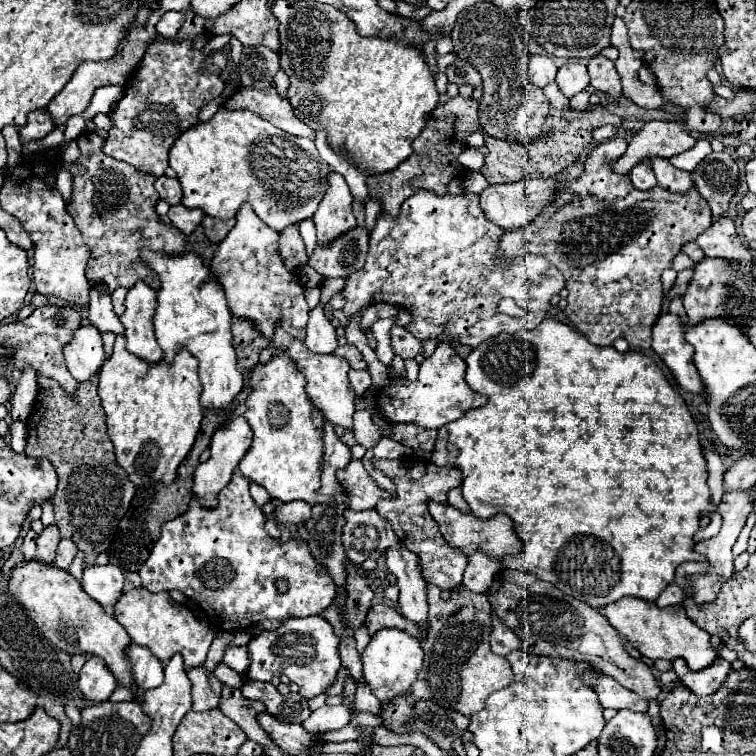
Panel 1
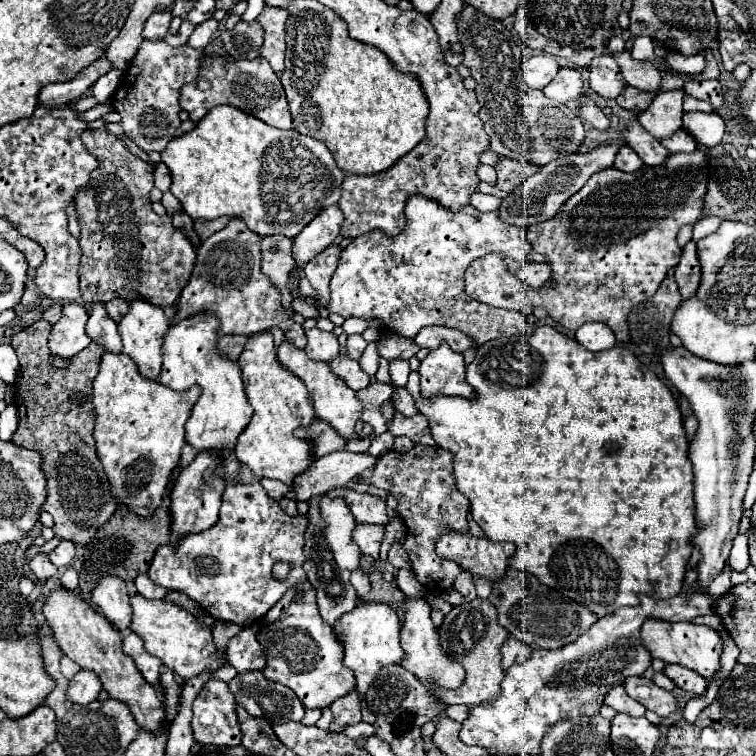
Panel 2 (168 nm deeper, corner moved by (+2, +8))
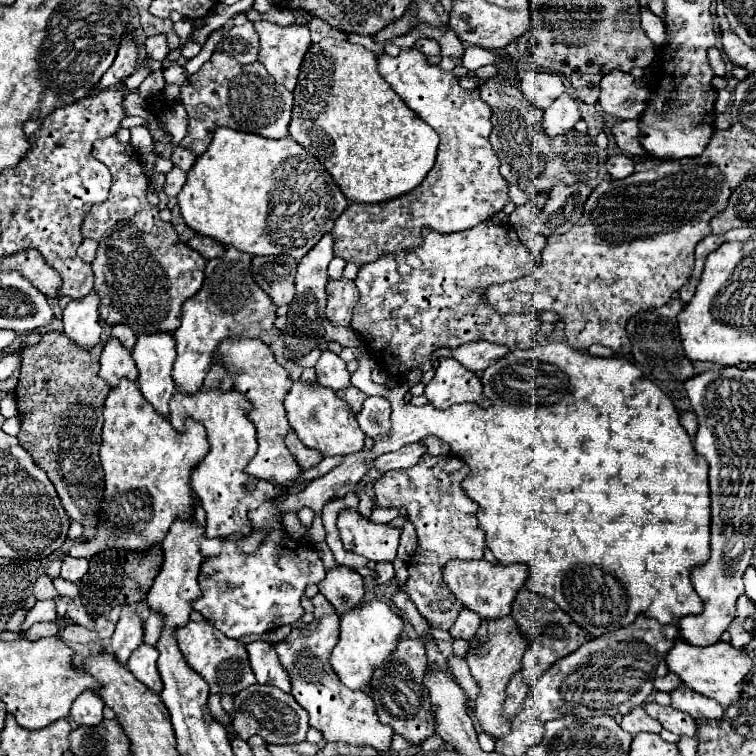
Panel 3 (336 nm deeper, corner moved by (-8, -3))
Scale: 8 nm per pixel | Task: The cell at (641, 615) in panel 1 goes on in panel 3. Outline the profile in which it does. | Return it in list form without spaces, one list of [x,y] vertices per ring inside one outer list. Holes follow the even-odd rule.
[[[677,640],[665,660],[669,670],[677,674],[693,692],[717,700],[723,708],[729,708],[735,700],[739,700],[739,696],[745,692],[743,686],[747,682],[747,676],[753,670],[753,660],[727,642],[717,642],[713,646],[701,648],[701,646],[691,646],[691,644],[685,644],[683,640]]]

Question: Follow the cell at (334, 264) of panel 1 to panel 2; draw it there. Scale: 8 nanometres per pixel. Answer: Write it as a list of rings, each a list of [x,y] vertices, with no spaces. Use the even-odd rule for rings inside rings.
[[[329,245],[323,253],[319,253],[313,261],[305,265],[305,275],[313,289],[317,291],[317,303],[327,305],[329,303],[329,279],[333,271],[337,269],[341,257],[341,247],[339,245]]]

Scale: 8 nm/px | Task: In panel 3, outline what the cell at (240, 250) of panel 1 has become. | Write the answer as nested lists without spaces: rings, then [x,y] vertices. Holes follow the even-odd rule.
[[[227,248],[225,256],[219,260],[209,260],[205,268],[203,288],[183,304],[181,326],[173,332],[177,344],[177,360],[173,364],[173,380],[177,392],[195,394],[199,392],[205,374],[213,364],[213,352],[217,344],[227,336],[245,336],[245,338],[261,338],[273,354],[279,358],[293,358],[295,354],[285,348],[283,332],[273,326],[275,306],[269,296],[255,284],[251,272],[251,256],[237,252],[235,248]]]

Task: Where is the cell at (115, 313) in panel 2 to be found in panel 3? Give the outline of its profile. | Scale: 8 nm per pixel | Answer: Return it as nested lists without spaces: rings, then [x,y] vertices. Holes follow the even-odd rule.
[[[117,324],[117,326],[113,326],[113,332],[111,332],[129,352],[133,350],[133,346],[135,346],[135,334],[133,334],[133,330],[129,328],[129,326],[125,326],[125,324]]]

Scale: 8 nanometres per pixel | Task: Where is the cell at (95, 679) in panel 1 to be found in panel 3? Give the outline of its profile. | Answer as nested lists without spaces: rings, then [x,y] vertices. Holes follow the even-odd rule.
[[[83,692],[71,706],[71,718],[77,726],[95,726],[103,720],[103,700],[95,692]]]

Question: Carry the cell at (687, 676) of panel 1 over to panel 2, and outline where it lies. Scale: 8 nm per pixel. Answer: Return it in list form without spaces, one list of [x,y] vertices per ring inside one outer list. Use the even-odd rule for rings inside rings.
[[[667,665],[663,671],[669,679],[673,679],[673,683],[693,695],[703,695],[707,691],[709,681],[705,681],[705,677],[701,677],[699,673],[693,673],[691,669],[683,669],[681,665]]]

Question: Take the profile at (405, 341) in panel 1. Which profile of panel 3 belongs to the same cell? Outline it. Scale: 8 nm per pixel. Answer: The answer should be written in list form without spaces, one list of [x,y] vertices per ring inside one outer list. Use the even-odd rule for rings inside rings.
[[[473,342],[473,344],[463,344],[459,348],[453,348],[453,358],[463,364],[471,372],[479,372],[495,364],[501,356],[509,352],[507,346],[501,344],[491,344],[491,342]]]

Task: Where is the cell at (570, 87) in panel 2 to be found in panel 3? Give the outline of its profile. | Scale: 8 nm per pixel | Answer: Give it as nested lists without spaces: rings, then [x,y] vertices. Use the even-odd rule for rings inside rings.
[[[563,94],[545,110],[541,128],[545,136],[553,138],[559,134],[567,134],[579,120],[581,120],[581,112],[579,112],[577,100]]]

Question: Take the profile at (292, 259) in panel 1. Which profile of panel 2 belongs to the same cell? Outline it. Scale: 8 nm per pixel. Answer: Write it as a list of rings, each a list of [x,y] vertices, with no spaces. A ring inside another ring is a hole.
[[[283,235],[265,237],[261,241],[261,251],[263,251],[263,265],[261,265],[263,273],[271,279],[273,285],[281,289],[281,295],[291,295],[287,289],[287,277],[295,267],[293,239]]]

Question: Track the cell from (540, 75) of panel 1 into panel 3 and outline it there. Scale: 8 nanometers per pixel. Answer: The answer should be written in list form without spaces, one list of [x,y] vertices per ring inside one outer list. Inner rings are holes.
[[[527,72],[521,80],[521,92],[533,106],[545,110],[565,92],[565,84],[563,78],[555,74]]]

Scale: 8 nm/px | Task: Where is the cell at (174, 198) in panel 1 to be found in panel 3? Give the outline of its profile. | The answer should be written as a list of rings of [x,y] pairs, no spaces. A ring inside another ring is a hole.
[[[173,168],[165,174],[165,188],[163,190],[169,198],[173,198],[183,188],[183,184],[185,184],[185,172],[181,168]]]

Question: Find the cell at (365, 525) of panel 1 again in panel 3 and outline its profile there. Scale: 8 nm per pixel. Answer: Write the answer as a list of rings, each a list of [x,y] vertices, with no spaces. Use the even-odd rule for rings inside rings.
[[[379,562],[377,566],[375,566],[375,572],[377,572],[377,580],[375,580],[375,584],[387,584],[395,574],[393,574],[393,564],[389,564],[389,562]]]

